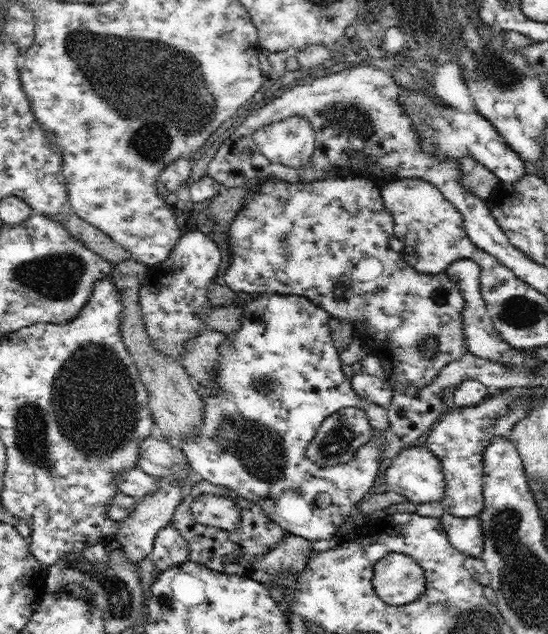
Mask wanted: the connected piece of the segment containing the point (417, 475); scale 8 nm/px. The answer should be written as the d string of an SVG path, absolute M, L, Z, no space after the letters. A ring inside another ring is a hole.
M426 443L419 447L412 446L403 451L392 461L391 465L384 469L385 483L390 492L404 496L412 504L431 503L441 501L445 496L446 482L442 464L428 448Z

